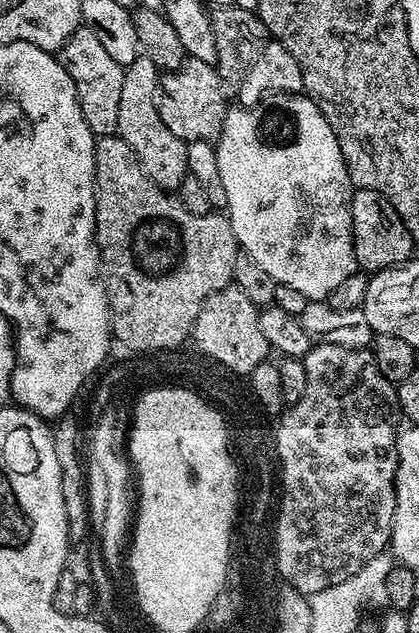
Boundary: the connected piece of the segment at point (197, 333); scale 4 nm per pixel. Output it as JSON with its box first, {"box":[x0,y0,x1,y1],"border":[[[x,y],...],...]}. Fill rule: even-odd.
{"box":[192,284,271,376],"border":[[[236,284],[215,293],[202,306],[194,322],[192,341],[200,355],[215,359],[238,376],[250,376],[257,364],[268,359],[271,349],[260,326],[259,308]]]}

